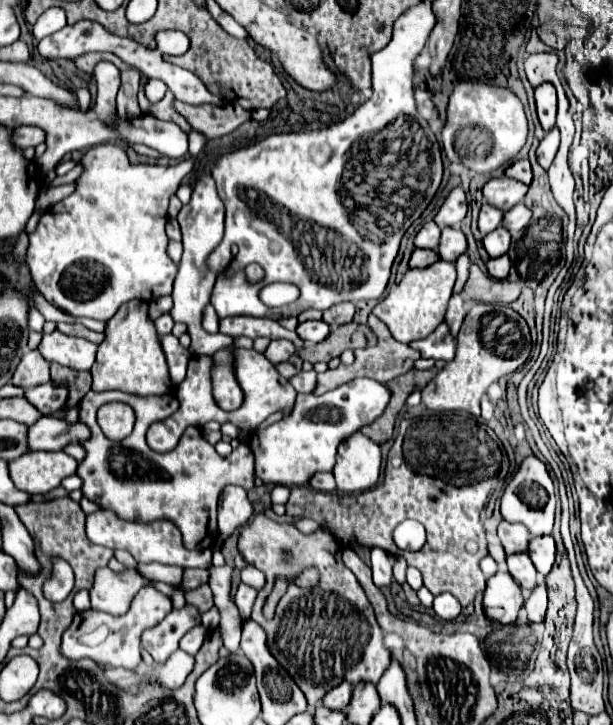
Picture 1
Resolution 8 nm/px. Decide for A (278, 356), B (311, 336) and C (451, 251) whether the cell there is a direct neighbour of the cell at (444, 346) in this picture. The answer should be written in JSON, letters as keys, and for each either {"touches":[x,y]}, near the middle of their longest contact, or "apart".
{"A":"apart","B":"apart","C":"apart"}

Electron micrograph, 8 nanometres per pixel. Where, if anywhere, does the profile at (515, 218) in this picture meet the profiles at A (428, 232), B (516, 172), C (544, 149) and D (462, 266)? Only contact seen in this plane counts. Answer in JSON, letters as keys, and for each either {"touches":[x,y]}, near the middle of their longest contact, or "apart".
{"A":"apart","B":"apart","C":"apart","D":"apart"}

